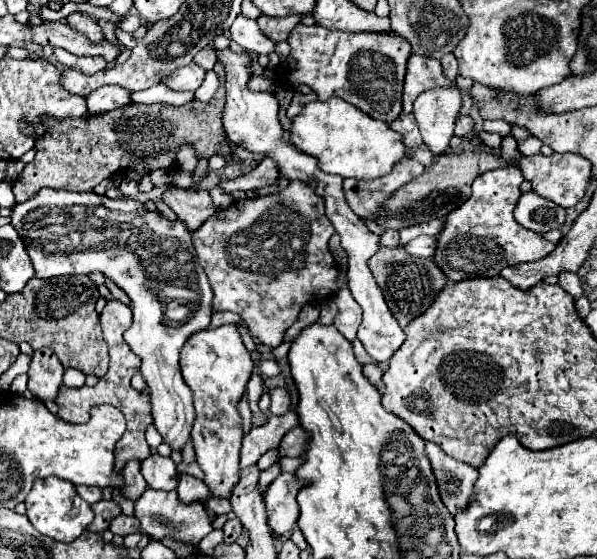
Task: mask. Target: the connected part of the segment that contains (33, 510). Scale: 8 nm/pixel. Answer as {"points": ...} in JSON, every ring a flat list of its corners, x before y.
{"points":[[49,476,43,480,37,480,31,488,31,492,25,498,25,506,27,506,27,516,31,520,31,524,43,534,49,536,53,540,59,542,71,542,75,538,81,536,81,532,93,522,95,514,91,510,91,506,77,494,75,484,71,482,63,482,61,478]]}

